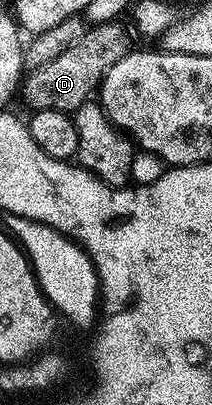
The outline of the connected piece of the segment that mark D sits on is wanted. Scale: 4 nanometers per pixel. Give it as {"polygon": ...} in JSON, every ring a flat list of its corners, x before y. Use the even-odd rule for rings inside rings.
{"polygon":[[117,23,92,24,87,33,81,35,81,39,73,43,73,47,68,47,63,54,57,55,57,59,49,59,49,63,34,66,21,82,21,97,23,93,23,101,28,105,28,110,56,109,62,113,74,114,75,110,82,107,85,102,92,100,93,94,103,84,103,76,107,74,109,67,113,67,117,59,121,59,129,52,127,37,118,25]]}

